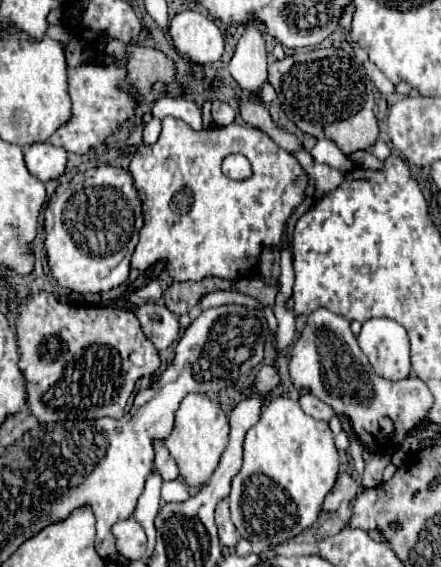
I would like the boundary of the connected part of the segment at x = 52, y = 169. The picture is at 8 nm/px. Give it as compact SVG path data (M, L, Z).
M50 142L30 144L24 148L24 162L32 176L36 176L42 182L56 180L64 168L66 168L68 154L64 148L56 148Z

